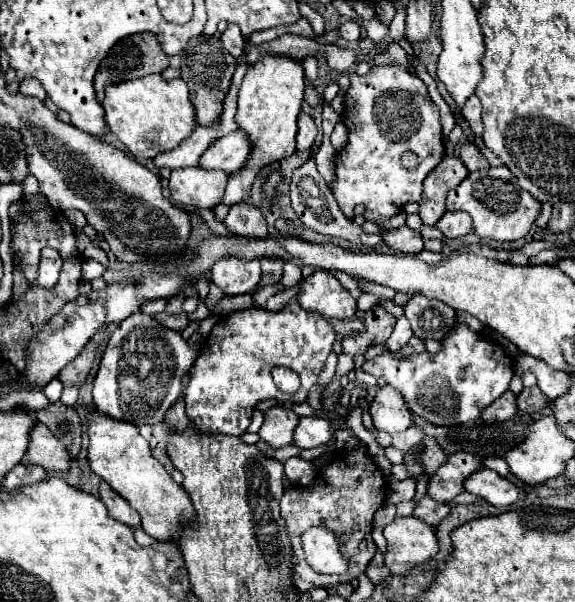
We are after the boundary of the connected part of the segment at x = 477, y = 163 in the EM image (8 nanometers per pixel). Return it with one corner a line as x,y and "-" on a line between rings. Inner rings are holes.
465,142
459,148
459,158
463,160
463,164
469,168
469,172
475,172
479,168
489,168
489,160
479,152
479,148
471,142

